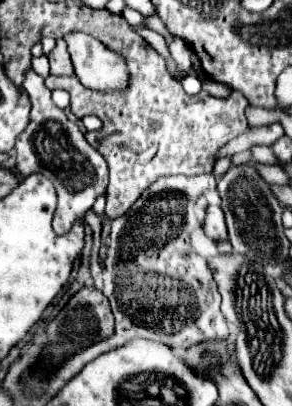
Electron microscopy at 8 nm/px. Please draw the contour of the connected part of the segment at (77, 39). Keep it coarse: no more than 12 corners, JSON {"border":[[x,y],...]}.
{"border":[[87,33],[63,35],[85,87],[119,91],[127,65]]}

